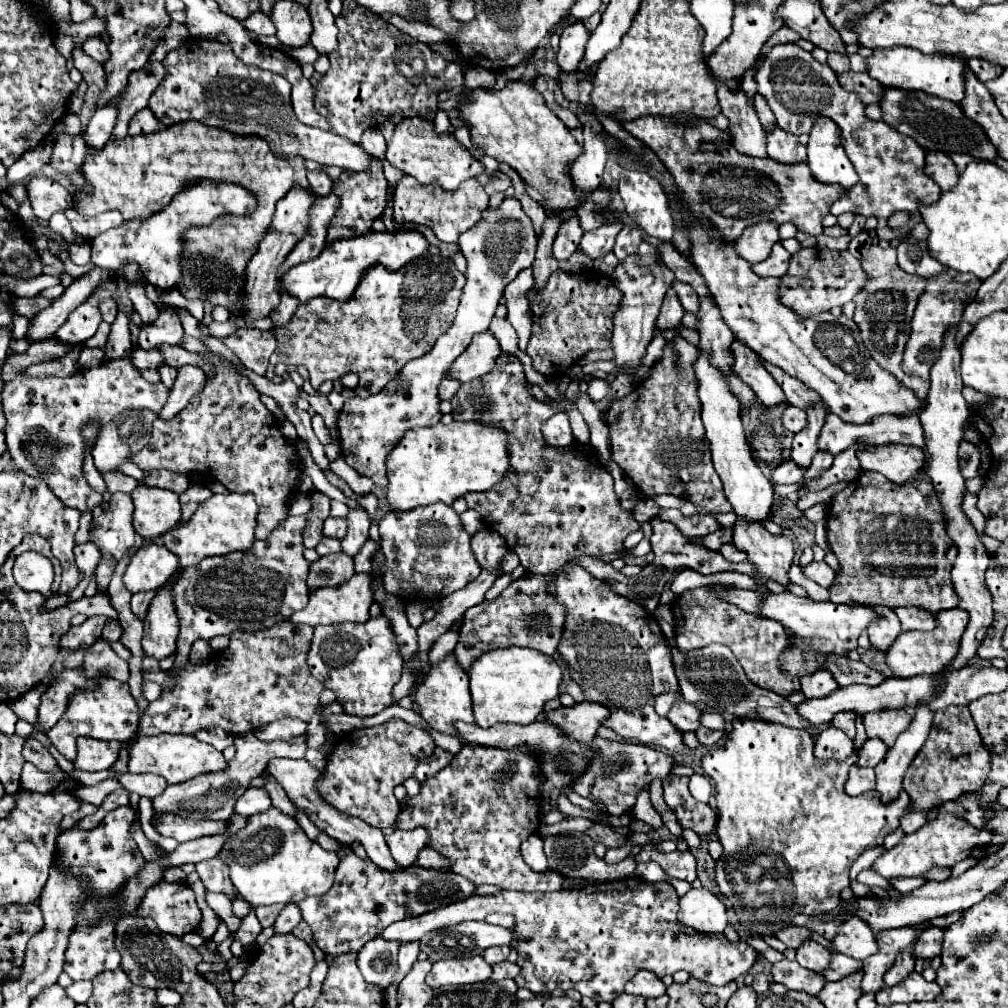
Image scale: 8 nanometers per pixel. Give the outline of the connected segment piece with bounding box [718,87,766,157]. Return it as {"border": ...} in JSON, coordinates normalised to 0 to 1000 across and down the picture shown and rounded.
{"border":[[[712,86],[712,98],[716,114],[724,118],[722,130],[728,132],[728,148],[736,154],[760,156],[760,132],[738,92],[732,90],[732,94],[724,94],[724,90]]]}

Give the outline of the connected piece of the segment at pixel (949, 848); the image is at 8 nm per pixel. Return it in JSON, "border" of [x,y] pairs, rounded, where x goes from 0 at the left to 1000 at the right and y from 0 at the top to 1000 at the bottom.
{"border":[[[933,807],[925,814],[921,814],[917,820],[913,820],[909,826],[897,828],[891,838],[887,838],[883,844],[877,844],[873,852],[867,854],[867,864],[871,864],[875,870],[915,870],[923,860],[946,860],[946,856],[958,852],[966,842],[976,842],[982,838],[984,826],[980,822],[970,822],[962,818],[958,813],[944,809],[944,807]]]}

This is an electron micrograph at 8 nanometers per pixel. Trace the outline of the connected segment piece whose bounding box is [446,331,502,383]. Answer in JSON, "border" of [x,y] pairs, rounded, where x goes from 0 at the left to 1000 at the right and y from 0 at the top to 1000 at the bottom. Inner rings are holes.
{"border":[[[486,328],[474,330],[474,332],[470,332],[464,346],[448,360],[442,374],[452,376],[456,380],[474,376],[474,374],[482,372],[482,368],[486,368],[486,364],[490,364],[492,354],[496,350],[498,350],[498,346]]]}

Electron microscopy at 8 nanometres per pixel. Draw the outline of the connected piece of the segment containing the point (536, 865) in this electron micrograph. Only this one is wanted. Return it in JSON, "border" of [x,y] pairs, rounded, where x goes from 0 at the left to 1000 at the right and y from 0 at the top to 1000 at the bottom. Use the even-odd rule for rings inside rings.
{"border":[[[528,826],[518,836],[518,850],[530,864],[542,864],[544,862],[544,854],[542,854],[542,848],[538,842],[538,830],[532,826]]]}

